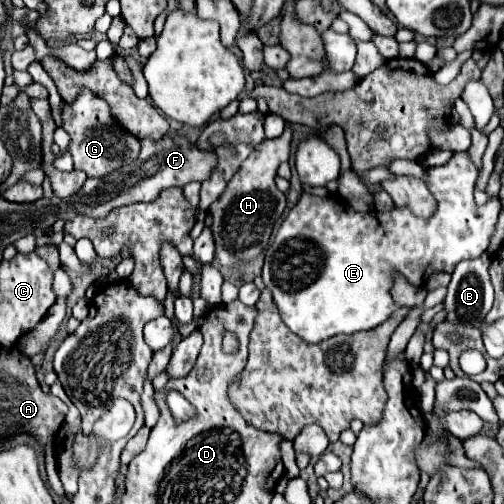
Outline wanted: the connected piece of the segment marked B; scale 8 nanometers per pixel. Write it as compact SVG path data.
M482 254L472 262L460 262L452 274L452 280L448 284L448 294L444 298L444 312L446 318L444 322L450 324L472 324L480 328L480 322L486 318L486 314L492 308L494 300L494 290L490 286L490 276L488 276L488 266L490 266L490 256Z

